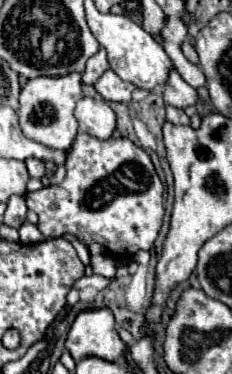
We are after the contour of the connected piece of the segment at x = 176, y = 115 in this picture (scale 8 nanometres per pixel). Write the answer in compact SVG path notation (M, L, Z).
M168 106L166 108L166 120L172 122L172 124L182 124L182 126L190 124L190 118L184 114L184 110L176 108L176 106Z

